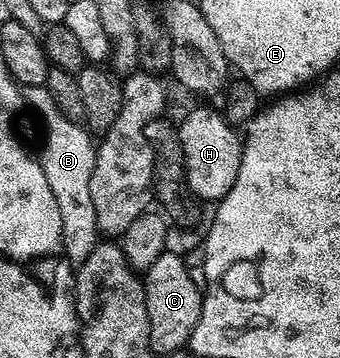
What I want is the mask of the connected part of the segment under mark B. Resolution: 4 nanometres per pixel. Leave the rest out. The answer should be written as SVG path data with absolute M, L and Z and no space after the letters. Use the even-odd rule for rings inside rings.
M45 85L26 88L25 103L28 108L32 107L43 118L43 148L37 151L37 158L49 181L49 189L53 189L57 209L61 209L64 244L70 250L72 247L77 253L76 256L88 255L97 242L93 197L89 197L89 177L93 177L93 165L97 150L93 139L91 143L92 132L76 120L66 119L61 113L61 109L57 109L57 105Z

